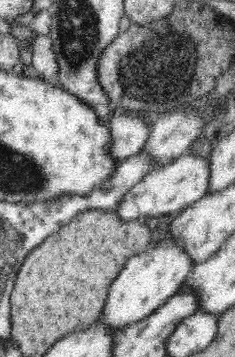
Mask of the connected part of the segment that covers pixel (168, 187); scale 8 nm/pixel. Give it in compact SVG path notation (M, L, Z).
M185 153L177 160L165 164L142 177L124 193L119 201L116 215L121 221L143 220L151 215L163 216L175 211L187 209L194 201L207 195L209 157L204 159L191 153Z

